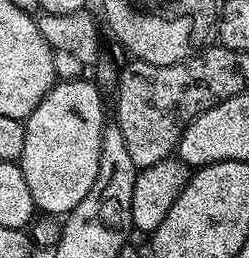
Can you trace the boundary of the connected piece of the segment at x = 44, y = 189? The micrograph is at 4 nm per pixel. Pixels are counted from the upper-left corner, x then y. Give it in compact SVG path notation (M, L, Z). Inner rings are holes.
M86 78L64 79L56 82L51 91L41 101L41 105L37 105L37 109L33 109L33 113L28 115L23 128L25 129L25 149L21 149L21 157L18 159L21 173L25 173L25 185L29 185L29 194L33 197L36 208L40 212L43 211L47 215L59 215L65 217L77 205L81 205L81 201L85 197L85 193L89 193L89 189L93 189L93 181L97 181L97 165L101 161L101 141L103 140L103 129L105 120L103 120L103 105L99 97L99 91L91 83L86 83Z

